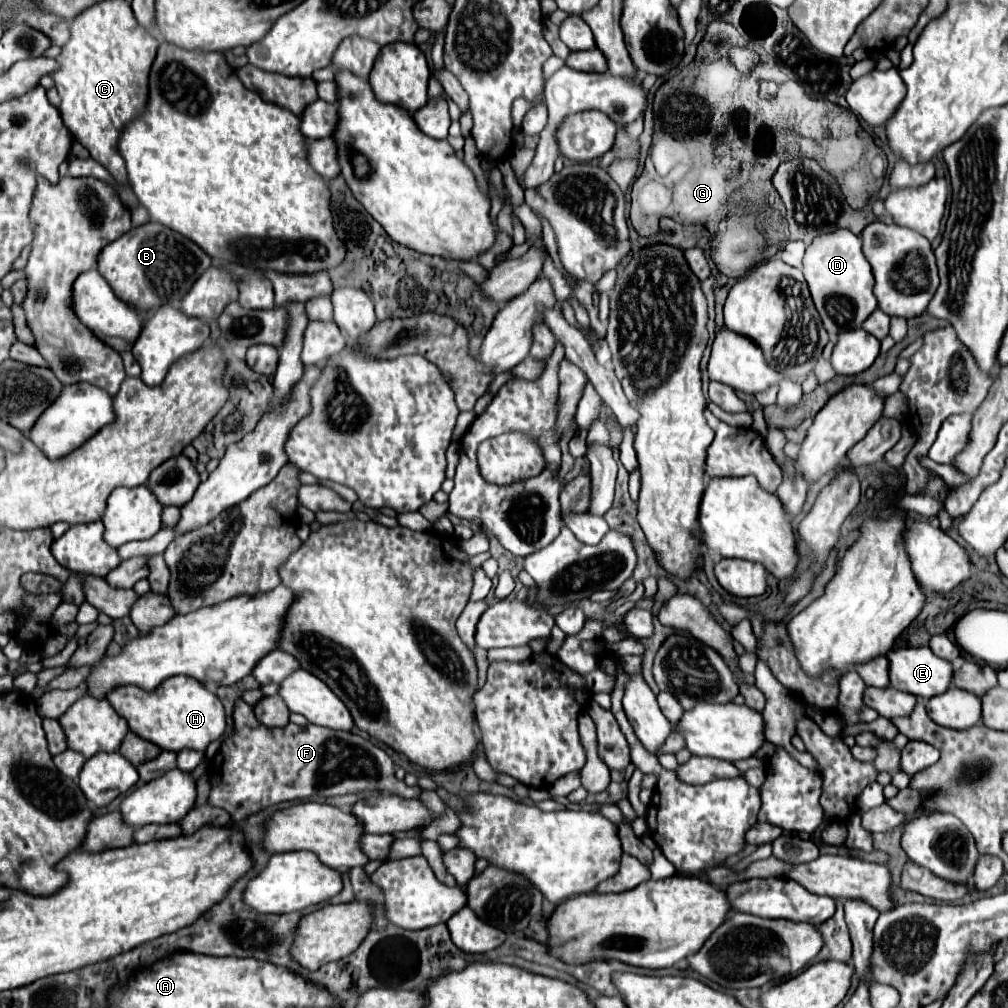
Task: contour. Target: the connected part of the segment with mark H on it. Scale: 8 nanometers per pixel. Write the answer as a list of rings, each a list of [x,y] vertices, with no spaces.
[[[168,677],[152,691],[134,685],[120,685],[112,689],[106,699],[128,721],[132,733],[152,741],[164,751],[180,751],[184,747],[206,751],[206,747],[226,731],[226,713],[220,699],[192,677]]]

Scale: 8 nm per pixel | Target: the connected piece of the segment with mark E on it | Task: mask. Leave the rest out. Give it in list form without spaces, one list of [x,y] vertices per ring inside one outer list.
[[[908,647],[908,649],[892,649],[886,653],[888,663],[890,663],[890,687],[898,689],[898,691],[906,691],[912,693],[916,697],[922,699],[930,699],[934,695],[944,693],[950,685],[952,685],[952,675],[954,675],[954,667],[936,657],[928,647]]]

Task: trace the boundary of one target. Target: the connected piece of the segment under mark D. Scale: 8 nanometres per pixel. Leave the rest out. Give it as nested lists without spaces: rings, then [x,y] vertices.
[[[846,229],[814,237],[814,241],[806,247],[802,273],[812,293],[814,305],[822,317],[822,323],[830,335],[858,329],[876,309],[876,297],[872,293],[872,267],[862,253],[860,237]]]

